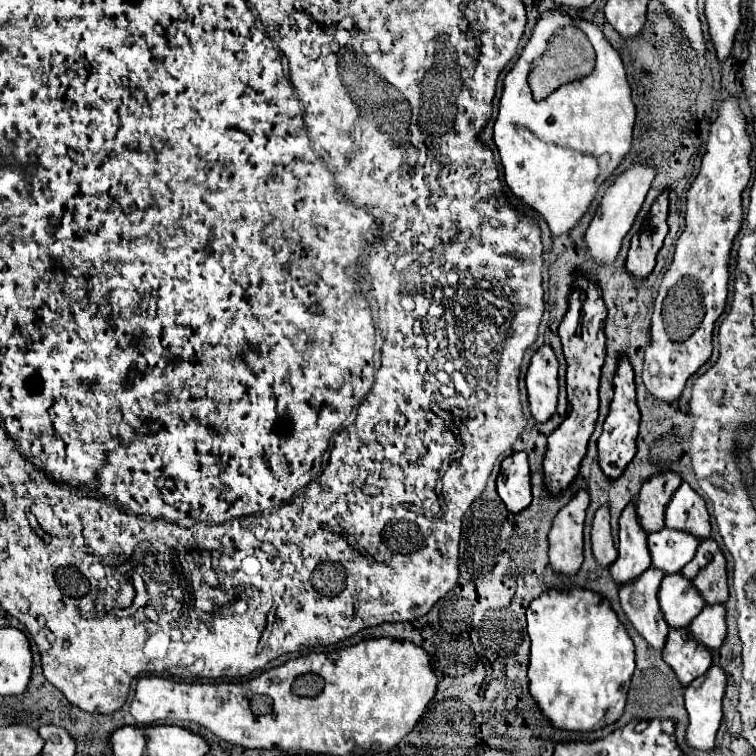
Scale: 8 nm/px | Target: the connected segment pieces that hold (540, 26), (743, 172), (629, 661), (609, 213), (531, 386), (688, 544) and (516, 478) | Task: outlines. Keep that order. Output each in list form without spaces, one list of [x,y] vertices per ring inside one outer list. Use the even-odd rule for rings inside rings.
[[[546,11],[538,19],[534,33],[524,47],[520,59],[512,67],[512,71],[504,79],[504,93],[500,99],[500,111],[498,119],[494,123],[494,143],[500,151],[500,159],[504,165],[504,179],[510,187],[510,191],[530,209],[540,213],[544,221],[548,223],[552,237],[558,237],[562,233],[568,233],[578,225],[578,221],[588,211],[592,199],[596,197],[598,185],[602,185],[620,165],[624,155],[632,147],[632,131],[636,121],[636,109],[630,97],[630,85],[626,79],[626,71],[622,65],[622,59],[612,49],[612,45],[604,39],[602,31],[588,23],[588,21],[574,21],[562,11]],[[568,25],[576,25],[578,29],[584,29],[586,37],[592,37],[592,47],[596,49],[596,73],[592,77],[584,77],[578,83],[564,85],[558,91],[554,91],[546,101],[536,103],[532,99],[530,87],[528,87],[528,73],[532,71],[532,65],[536,59],[544,55],[544,49],[548,47],[548,41],[556,37],[556,33]]]
[[[728,97],[718,113],[718,119],[712,123],[710,139],[706,145],[706,155],[702,159],[700,173],[692,183],[688,197],[686,197],[686,229],[678,237],[676,253],[670,269],[666,271],[662,285],[658,289],[658,297],[654,301],[652,313],[652,331],[650,331],[650,345],[644,357],[644,371],[642,379],[648,391],[660,401],[676,401],[686,387],[690,375],[694,375],[712,355],[712,333],[714,323],[722,315],[726,307],[728,295],[728,253],[732,249],[732,239],[740,231],[742,221],[742,191],[750,181],[750,157],[752,145],[746,135],[746,117],[738,107],[736,97]]]
[[[586,589],[572,591],[546,591],[534,599],[526,611],[528,635],[532,641],[530,649],[530,695],[536,701],[542,715],[552,727],[564,731],[596,731],[616,723],[626,707],[626,695],[634,673],[634,643],[628,637],[624,625],[602,597]]]
[[[632,165],[628,171],[624,171],[622,175],[616,177],[616,181],[608,187],[606,195],[602,197],[602,203],[584,235],[584,243],[586,243],[586,253],[592,261],[596,261],[598,265],[612,265],[620,253],[622,247],[622,239],[624,235],[632,229],[634,219],[646,199],[646,193],[650,189],[650,183],[654,179],[656,171],[652,167],[646,165]]]
[[[548,345],[538,349],[526,373],[528,403],[536,423],[546,423],[556,413],[558,361]]]
[[[668,527],[648,535],[648,551],[652,557],[652,567],[664,571],[666,575],[678,573],[696,553],[700,541],[688,533],[676,533]]]
[[[524,451],[502,461],[500,475],[496,479],[496,491],[510,513],[520,513],[530,505],[530,469]]]

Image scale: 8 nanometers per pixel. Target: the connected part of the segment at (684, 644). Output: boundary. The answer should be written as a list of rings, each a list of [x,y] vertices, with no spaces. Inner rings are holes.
[[[670,629],[666,647],[662,649],[662,659],[670,665],[684,687],[704,675],[712,665],[712,653],[700,649],[700,645],[688,637],[688,629]]]

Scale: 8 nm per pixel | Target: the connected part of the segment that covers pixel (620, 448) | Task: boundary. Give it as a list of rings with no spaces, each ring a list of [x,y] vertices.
[[[622,357],[616,377],[614,377],[614,399],[610,405],[610,413],[604,423],[604,431],[598,439],[598,463],[608,479],[618,479],[620,473],[628,467],[628,463],[636,455],[636,437],[638,437],[640,411],[636,407],[636,389],[634,389],[634,371],[626,357]]]

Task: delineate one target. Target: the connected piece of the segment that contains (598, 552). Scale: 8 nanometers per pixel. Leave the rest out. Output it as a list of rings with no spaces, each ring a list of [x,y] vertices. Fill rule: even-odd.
[[[608,505],[600,507],[594,515],[592,523],[592,553],[598,565],[608,567],[610,563],[616,561],[616,547],[610,537],[610,513]]]

